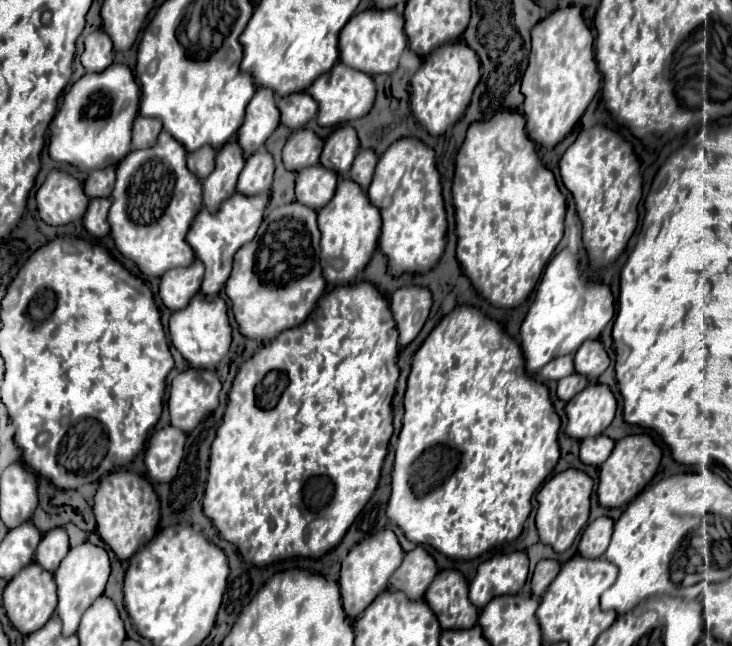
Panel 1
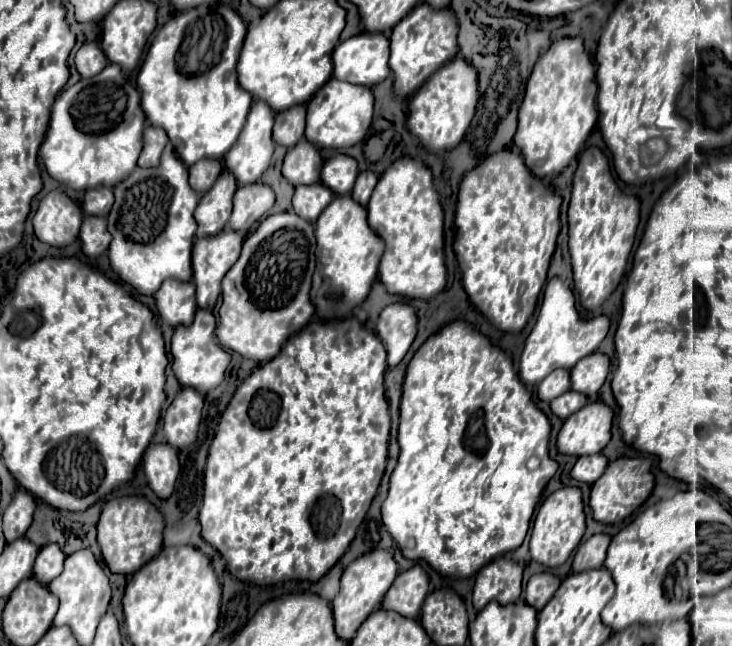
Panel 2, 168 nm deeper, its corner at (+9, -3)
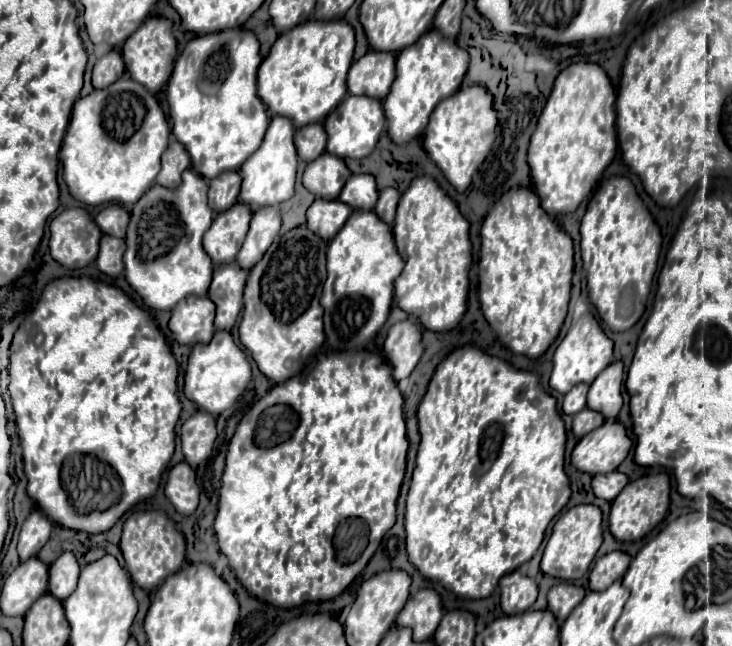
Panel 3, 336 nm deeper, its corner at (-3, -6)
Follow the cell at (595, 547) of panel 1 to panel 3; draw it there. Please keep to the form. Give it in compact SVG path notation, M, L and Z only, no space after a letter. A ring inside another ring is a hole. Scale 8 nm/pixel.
M610 552L602 556L590 572L590 590L606 590L612 582L620 580L628 570L630 560L632 558L624 552Z

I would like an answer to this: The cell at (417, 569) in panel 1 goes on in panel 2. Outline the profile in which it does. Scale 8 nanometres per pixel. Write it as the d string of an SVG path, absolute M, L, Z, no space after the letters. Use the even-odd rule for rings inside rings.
M414 565L402 571L396 577L396 583L388 589L382 607L392 609L404 617L418 617L424 597L428 595L428 577L420 565Z

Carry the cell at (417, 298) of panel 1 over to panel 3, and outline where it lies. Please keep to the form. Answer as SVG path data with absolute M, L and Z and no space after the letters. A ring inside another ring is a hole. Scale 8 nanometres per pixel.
M410 320L398 322L390 328L384 342L384 358L392 366L392 378L400 382L406 378L422 356L422 346L418 344L422 338L418 326Z

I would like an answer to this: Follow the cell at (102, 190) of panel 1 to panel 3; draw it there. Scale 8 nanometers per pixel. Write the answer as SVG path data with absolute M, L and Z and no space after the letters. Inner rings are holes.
M116 204L106 206L96 216L96 224L100 226L100 230L104 234L112 234L116 238L124 238L126 228L128 228L128 220L130 220L130 214L122 206L116 206Z

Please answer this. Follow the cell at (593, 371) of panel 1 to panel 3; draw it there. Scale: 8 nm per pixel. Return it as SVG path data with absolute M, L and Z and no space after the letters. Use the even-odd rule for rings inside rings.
M614 362L590 384L588 392L588 408L600 412L606 420L612 422L618 418L624 404L622 376L624 376L624 364Z

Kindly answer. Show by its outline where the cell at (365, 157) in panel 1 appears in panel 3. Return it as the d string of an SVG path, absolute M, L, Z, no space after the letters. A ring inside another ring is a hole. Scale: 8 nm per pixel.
M386 188L380 192L378 204L374 208L374 212L380 216L382 222L386 222L390 228L394 226L394 216L396 216L396 206L400 200L400 192L396 188Z

